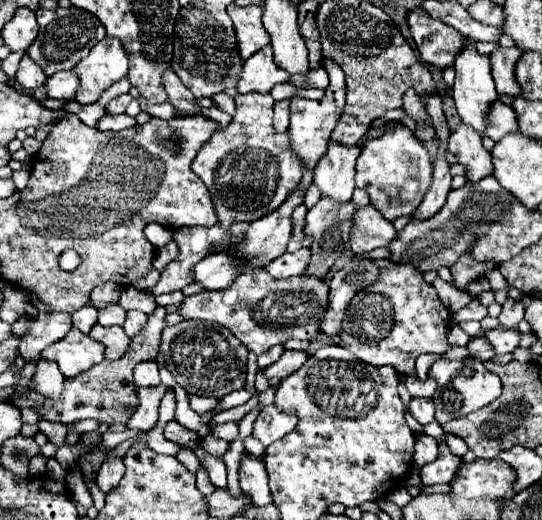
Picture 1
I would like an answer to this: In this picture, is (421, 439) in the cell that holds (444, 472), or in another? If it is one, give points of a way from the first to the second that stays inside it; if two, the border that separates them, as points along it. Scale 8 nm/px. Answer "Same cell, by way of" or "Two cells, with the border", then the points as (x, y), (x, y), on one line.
Two cells, with the border (417, 469), (422, 468), (424, 465), (427, 465), (428, 463), (433, 463), (438, 458), (439, 445), (437, 441)

